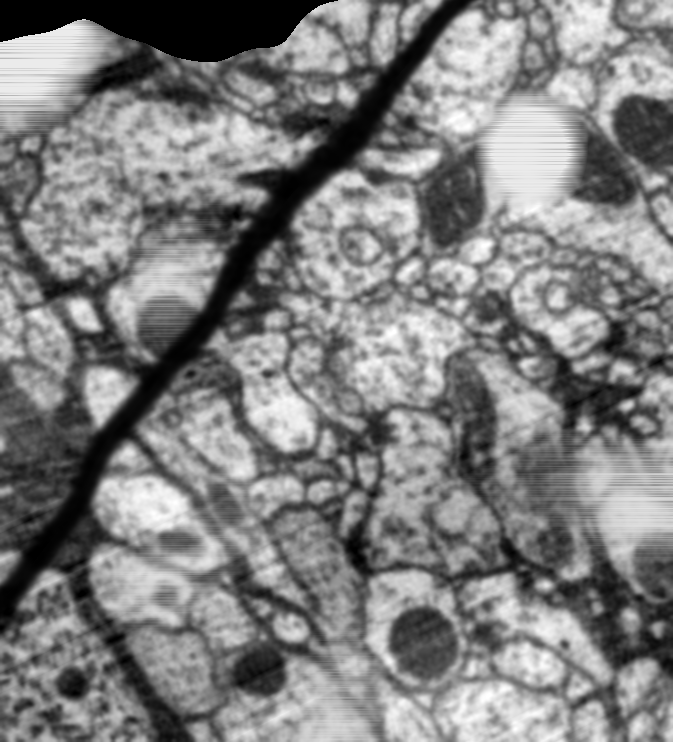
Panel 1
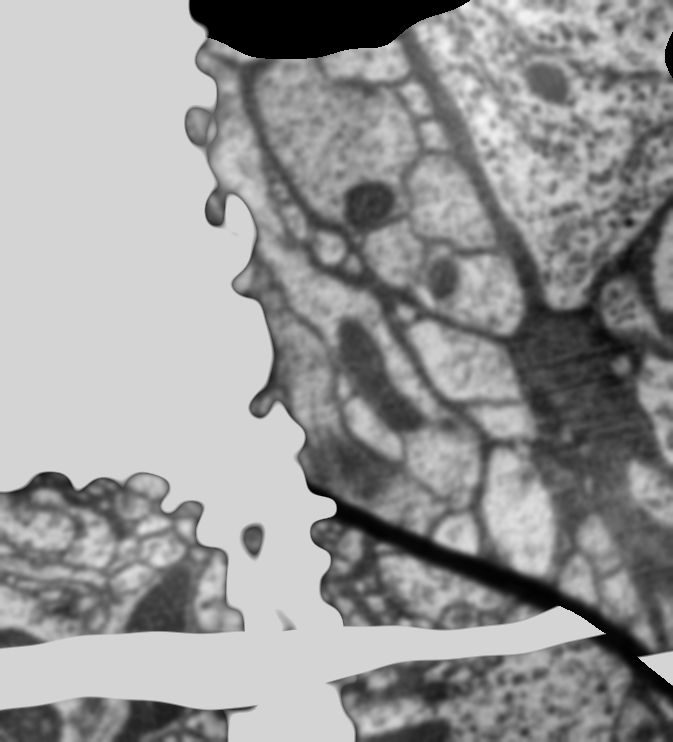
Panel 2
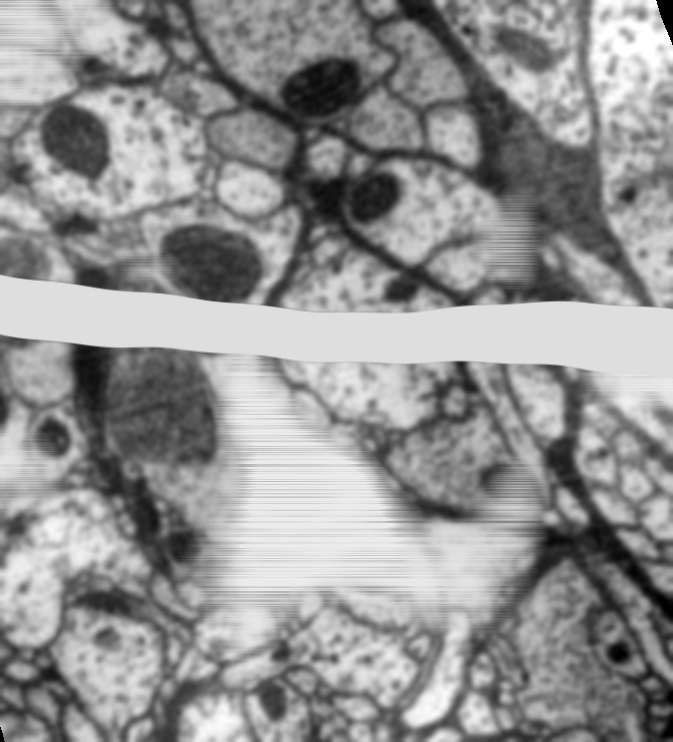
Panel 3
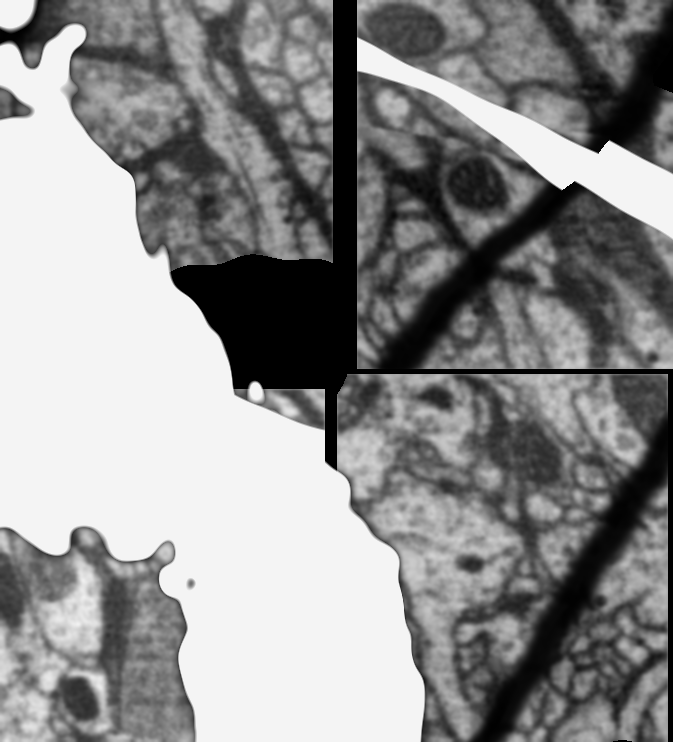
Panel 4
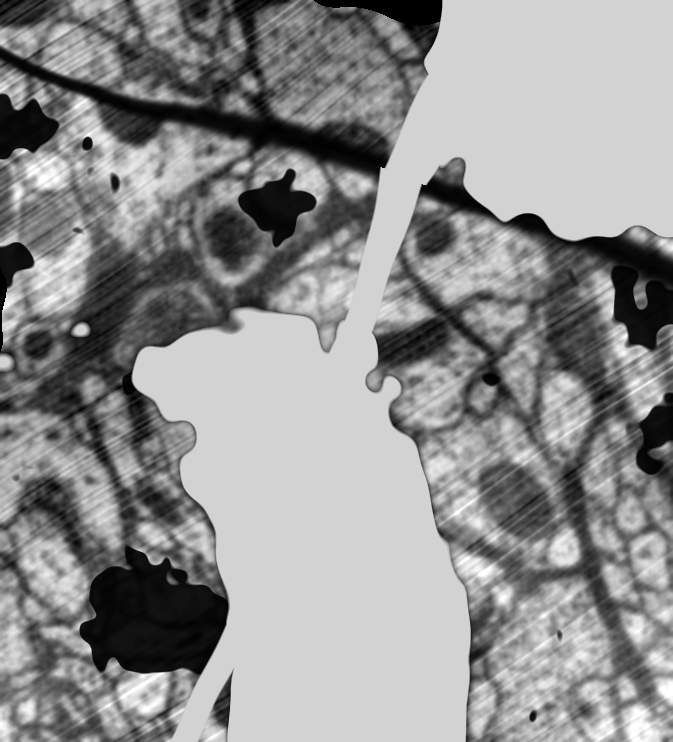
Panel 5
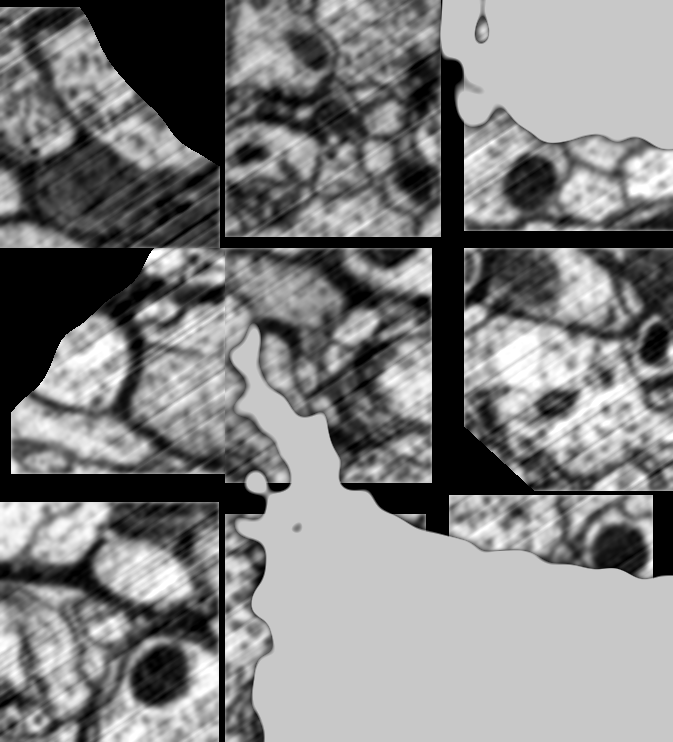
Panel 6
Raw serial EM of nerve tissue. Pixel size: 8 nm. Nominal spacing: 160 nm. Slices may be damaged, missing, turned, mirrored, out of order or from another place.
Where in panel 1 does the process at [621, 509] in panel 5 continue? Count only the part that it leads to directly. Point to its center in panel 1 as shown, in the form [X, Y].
[7, 310]

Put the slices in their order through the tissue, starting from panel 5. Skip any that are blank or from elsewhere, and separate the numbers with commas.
5, 3, 4, 6, 1, 2

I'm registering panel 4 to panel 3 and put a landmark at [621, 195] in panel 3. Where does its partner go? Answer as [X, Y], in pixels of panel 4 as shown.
[665, 149]

